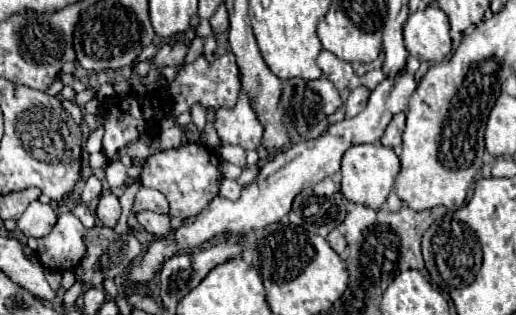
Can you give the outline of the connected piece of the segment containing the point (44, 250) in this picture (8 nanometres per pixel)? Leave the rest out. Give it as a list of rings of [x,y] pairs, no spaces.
[[[62,212],[52,232],[40,240],[40,246],[36,250],[40,262],[46,268],[58,268],[58,270],[76,268],[86,252],[82,240],[84,234],[86,228],[74,214]]]

